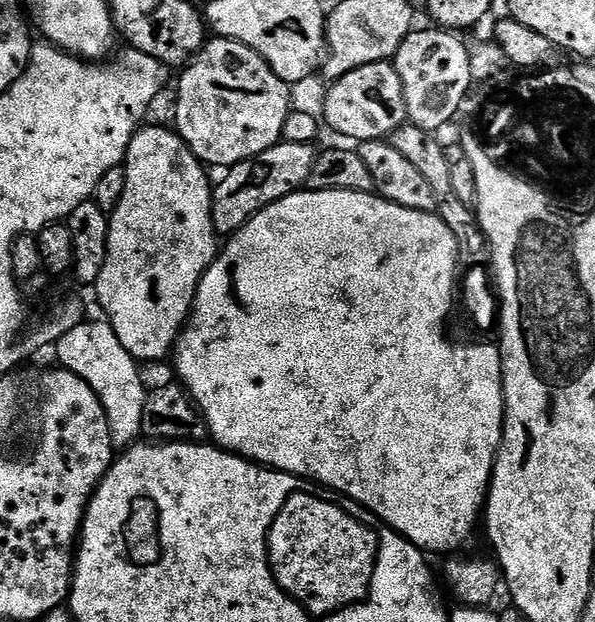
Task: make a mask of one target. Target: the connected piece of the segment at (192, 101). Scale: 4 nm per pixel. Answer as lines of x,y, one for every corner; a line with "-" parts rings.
214,36
183,72
177,85
175,129
206,166
235,166
282,140
283,123
291,111
290,86
251,47
230,37

